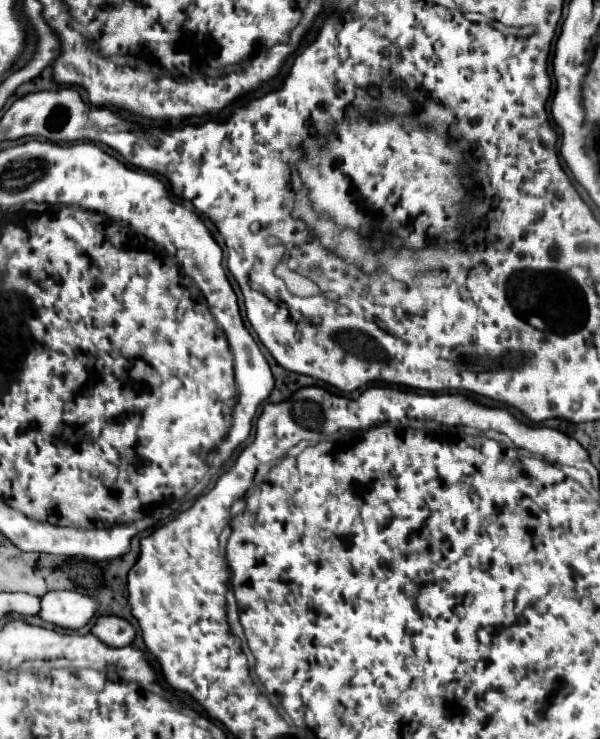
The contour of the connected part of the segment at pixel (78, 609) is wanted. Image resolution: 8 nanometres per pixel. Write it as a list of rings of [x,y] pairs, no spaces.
[[[54,590],[42,596],[40,618],[62,626],[62,628],[80,628],[84,626],[98,610],[98,600],[74,590]]]

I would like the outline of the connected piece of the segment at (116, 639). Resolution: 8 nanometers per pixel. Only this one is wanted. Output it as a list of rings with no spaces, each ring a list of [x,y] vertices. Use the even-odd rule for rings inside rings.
[[[100,616],[92,628],[92,632],[108,646],[122,648],[132,644],[136,636],[136,628],[118,616]]]

